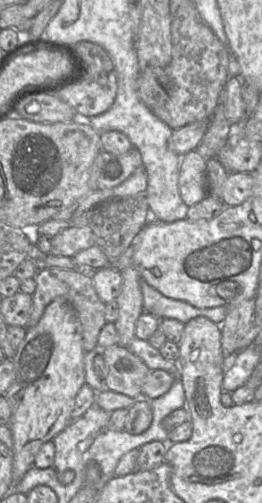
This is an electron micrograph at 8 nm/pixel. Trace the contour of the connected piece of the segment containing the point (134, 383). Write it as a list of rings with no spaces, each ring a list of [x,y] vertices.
[[[121,345],[103,348],[101,353],[107,366],[104,387],[134,399],[143,398],[142,386],[151,371],[144,361]]]

